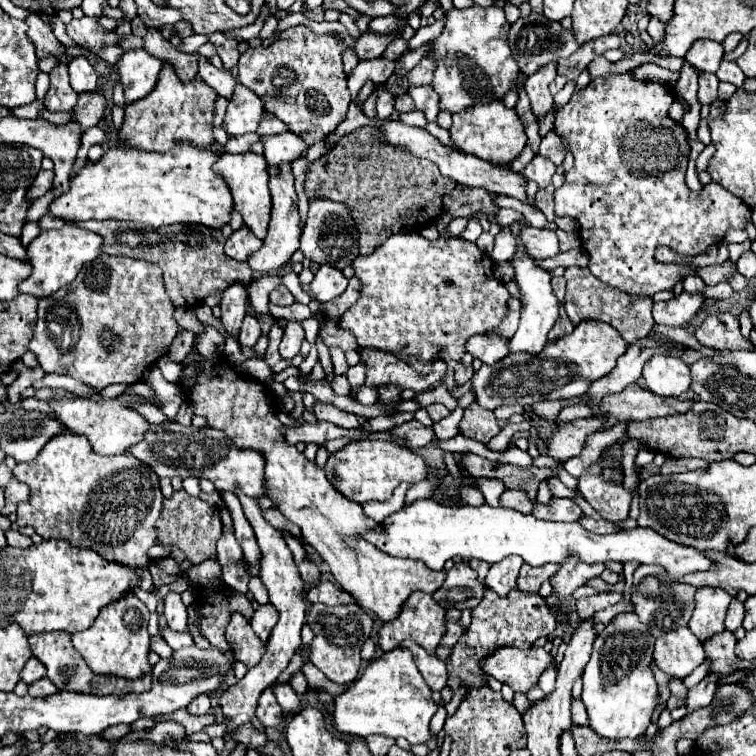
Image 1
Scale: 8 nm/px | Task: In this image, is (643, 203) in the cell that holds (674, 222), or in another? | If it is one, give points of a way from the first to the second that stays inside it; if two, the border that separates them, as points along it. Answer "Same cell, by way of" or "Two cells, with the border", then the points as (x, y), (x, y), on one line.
Same cell, by way of (660, 210)

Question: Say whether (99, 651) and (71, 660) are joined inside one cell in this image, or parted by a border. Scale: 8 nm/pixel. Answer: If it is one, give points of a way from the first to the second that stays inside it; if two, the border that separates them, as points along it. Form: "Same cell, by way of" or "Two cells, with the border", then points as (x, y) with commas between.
Two cells, with the border (71, 635), (74, 648), (84, 657), (88, 666), (96, 674), (111, 674), (112, 676), (127, 678), (128, 680), (137, 680), (146, 674), (151, 674)

